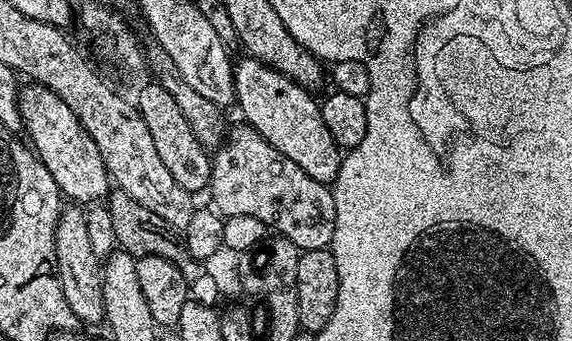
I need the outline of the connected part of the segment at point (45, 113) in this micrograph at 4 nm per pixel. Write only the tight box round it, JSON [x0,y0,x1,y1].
[18,84,112,204]

